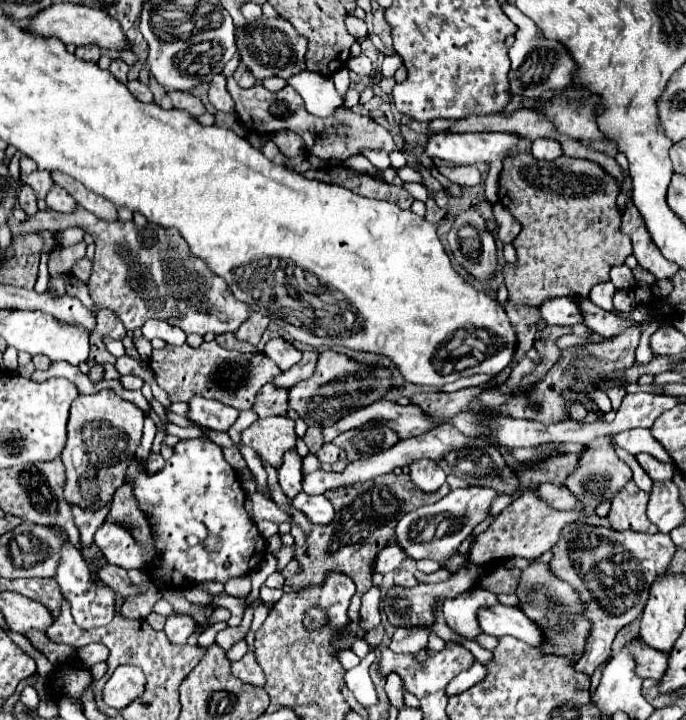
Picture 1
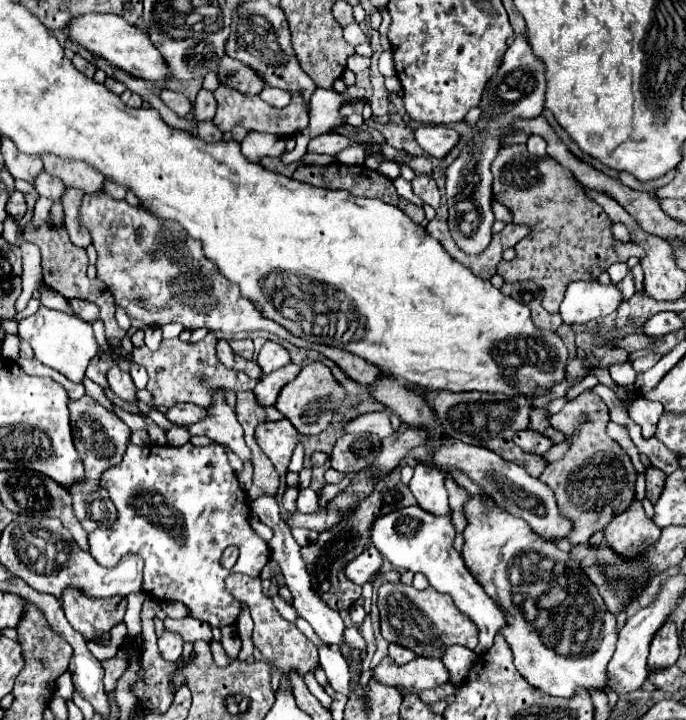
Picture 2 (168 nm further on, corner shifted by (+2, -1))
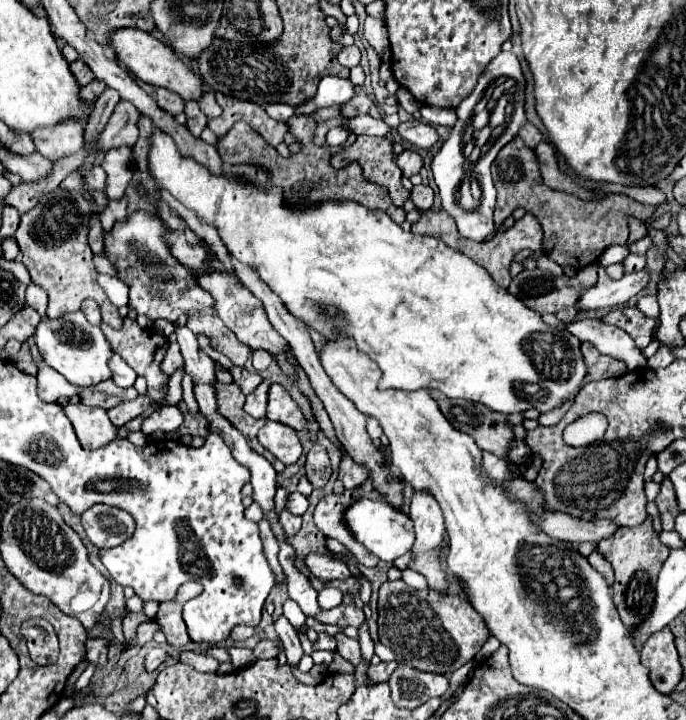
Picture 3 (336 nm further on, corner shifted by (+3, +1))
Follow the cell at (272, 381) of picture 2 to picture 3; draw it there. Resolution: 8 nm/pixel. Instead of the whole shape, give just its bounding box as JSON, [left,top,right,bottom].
[245,381,271,417]

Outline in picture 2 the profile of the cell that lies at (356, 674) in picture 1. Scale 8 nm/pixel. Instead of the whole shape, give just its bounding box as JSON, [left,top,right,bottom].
[318,645,350,696]

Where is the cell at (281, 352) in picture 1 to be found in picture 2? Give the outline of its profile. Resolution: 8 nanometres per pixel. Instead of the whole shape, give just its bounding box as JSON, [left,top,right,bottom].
[256,341,290,373]

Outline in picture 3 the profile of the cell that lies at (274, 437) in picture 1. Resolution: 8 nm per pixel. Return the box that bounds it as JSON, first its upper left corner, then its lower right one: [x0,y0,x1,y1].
[257,421,301,465]

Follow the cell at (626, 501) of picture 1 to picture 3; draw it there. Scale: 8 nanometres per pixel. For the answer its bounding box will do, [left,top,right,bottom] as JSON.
[599,515,669,627]

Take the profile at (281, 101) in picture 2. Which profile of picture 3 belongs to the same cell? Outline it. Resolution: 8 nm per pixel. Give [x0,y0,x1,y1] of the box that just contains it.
[265,103,295,121]

